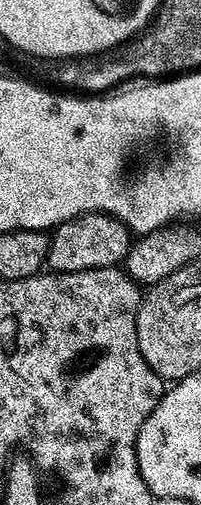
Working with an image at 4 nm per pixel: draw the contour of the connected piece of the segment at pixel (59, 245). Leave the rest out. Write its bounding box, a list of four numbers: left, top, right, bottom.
[48,213,131,273]

